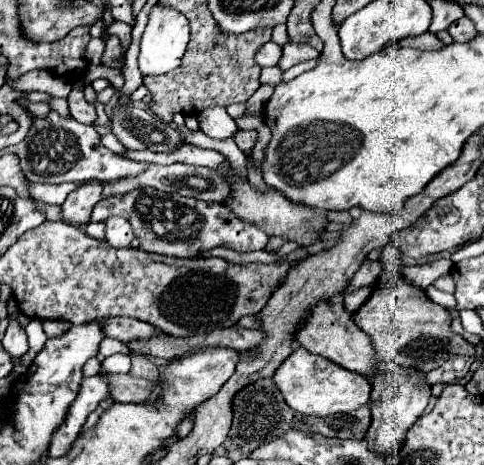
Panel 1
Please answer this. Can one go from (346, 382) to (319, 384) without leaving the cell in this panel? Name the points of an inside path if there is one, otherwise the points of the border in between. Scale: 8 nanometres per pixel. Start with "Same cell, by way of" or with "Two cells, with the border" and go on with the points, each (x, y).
Same cell, by way of (332, 388)

